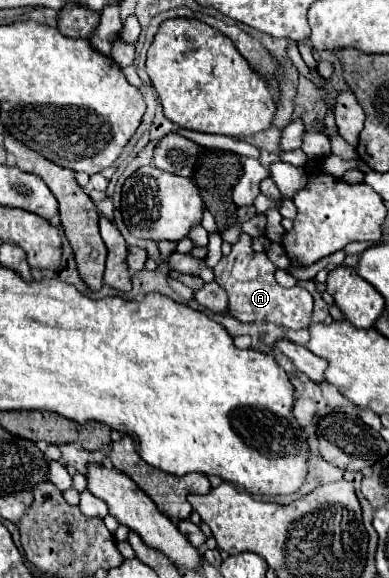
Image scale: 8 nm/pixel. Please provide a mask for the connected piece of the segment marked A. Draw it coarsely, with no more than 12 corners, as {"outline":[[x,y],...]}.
{"outline":[[241,232],[213,268],[241,322],[307,328],[313,298],[281,288]]}

